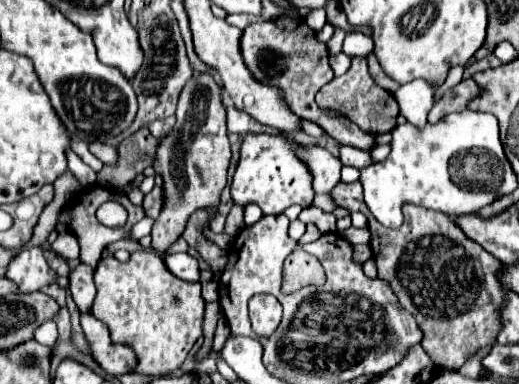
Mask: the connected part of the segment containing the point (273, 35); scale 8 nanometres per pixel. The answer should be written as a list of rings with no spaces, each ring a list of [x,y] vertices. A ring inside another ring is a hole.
[[[278,17],[266,23],[248,25],[240,37],[240,53],[252,77],[256,77],[260,83],[274,85],[282,93],[282,99],[292,109],[292,113],[296,113],[300,119],[320,125],[324,133],[334,137],[340,145],[350,145],[364,151],[372,151],[376,147],[376,135],[364,133],[356,123],[348,121],[348,117],[330,109],[320,109],[316,105],[316,93],[328,81],[332,81],[334,73],[328,63],[326,45],[316,39],[316,33],[302,19]]]

